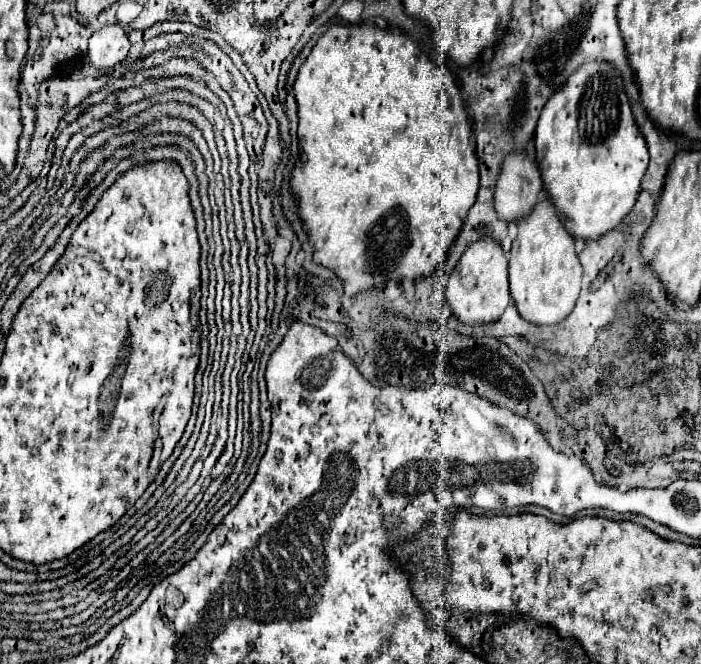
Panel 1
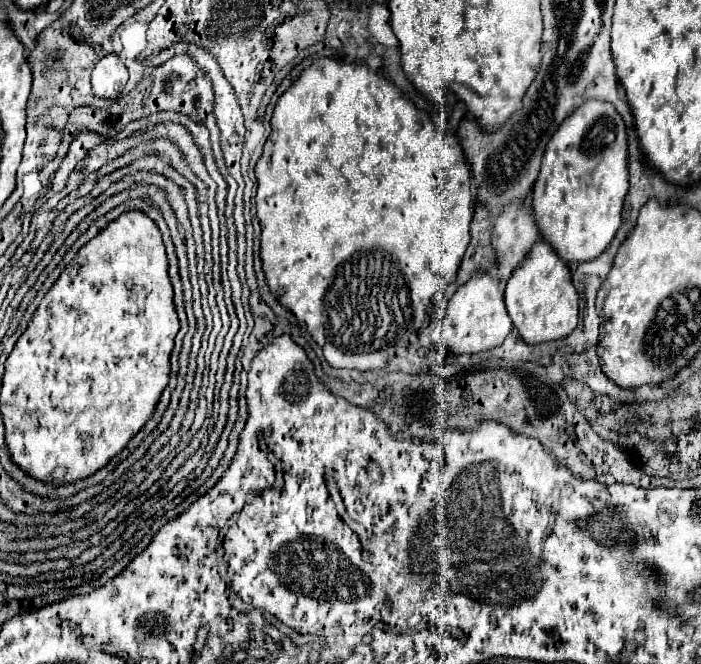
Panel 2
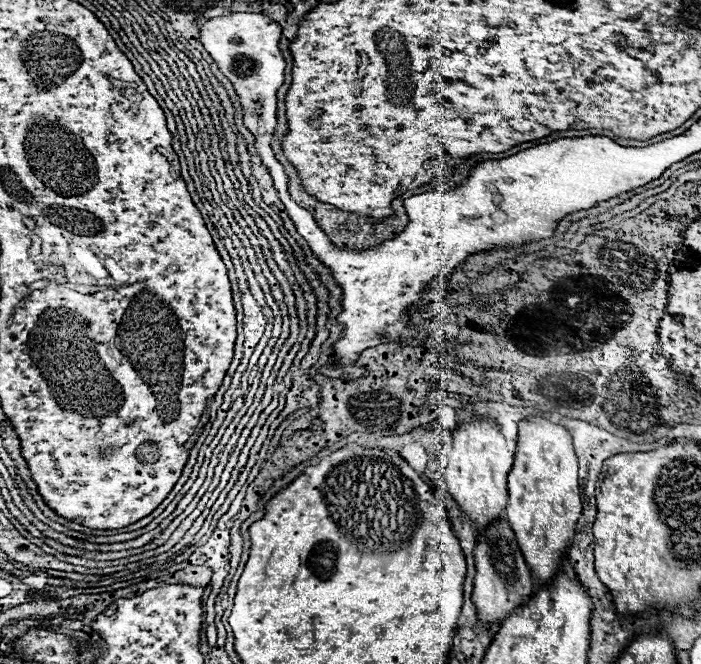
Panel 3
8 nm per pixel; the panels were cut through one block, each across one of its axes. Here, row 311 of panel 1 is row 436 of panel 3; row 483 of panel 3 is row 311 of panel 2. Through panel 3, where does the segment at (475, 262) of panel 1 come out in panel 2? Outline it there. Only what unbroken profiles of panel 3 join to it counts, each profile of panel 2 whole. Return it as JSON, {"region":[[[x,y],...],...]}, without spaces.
{"region":[[[474,272],[470,280],[456,290],[448,302],[444,318],[444,344],[454,354],[476,354],[500,346],[512,330],[512,320],[504,306],[504,292],[500,290],[500,278],[492,272]]]}

